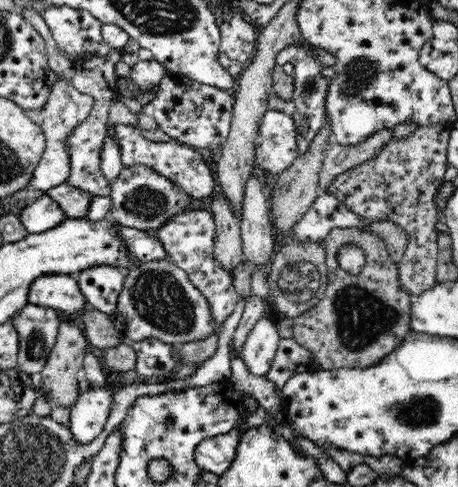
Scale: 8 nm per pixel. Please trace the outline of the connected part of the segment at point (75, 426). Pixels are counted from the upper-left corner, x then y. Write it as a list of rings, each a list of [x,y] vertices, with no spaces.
[[[107,375],[106,382],[92,387],[79,395],[69,407],[69,430],[80,445],[91,443],[106,427],[114,392],[119,384],[113,382],[113,375]]]

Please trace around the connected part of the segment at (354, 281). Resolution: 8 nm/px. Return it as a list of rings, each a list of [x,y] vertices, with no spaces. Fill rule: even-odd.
[[[332,229],[324,240],[324,252],[327,264],[328,282],[325,294],[318,304],[294,319],[293,340],[307,348],[316,356],[317,363],[323,370],[338,368],[369,368],[390,355],[411,332],[411,305],[413,296],[402,289],[398,279],[398,264],[393,261],[386,243],[373,232],[360,229]],[[344,244],[361,246],[365,252],[366,262],[357,275],[352,275],[338,264],[338,250]]]

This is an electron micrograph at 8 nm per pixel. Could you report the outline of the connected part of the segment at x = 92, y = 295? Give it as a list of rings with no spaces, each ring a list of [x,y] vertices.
[[[94,266],[75,273],[73,277],[88,306],[106,315],[117,312],[117,298],[124,288],[125,271],[115,266]]]

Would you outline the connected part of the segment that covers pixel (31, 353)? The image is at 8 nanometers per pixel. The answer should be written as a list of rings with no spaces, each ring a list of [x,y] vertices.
[[[27,304],[22,311],[10,321],[18,330],[20,345],[18,369],[36,377],[51,356],[52,347],[56,345],[62,314],[52,309]]]

